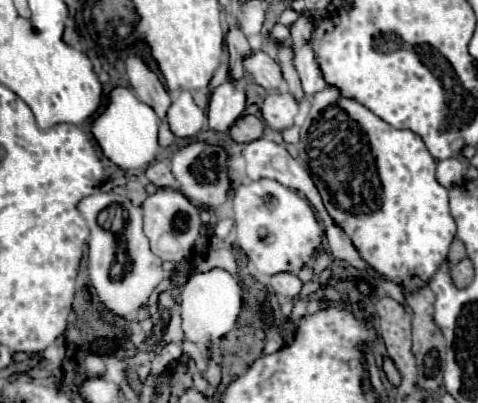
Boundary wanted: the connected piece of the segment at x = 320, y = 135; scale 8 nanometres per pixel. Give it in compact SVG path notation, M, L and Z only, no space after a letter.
M325 86L323 92L313 96L307 124L309 126L301 126L301 142L297 146L299 162L305 164L313 178L333 222L351 238L367 266L401 286L405 294L413 294L427 286L447 258L451 240L455 238L455 220L449 212L447 188L435 178L437 162L427 152L423 140L411 130L389 126L359 102L343 98L341 92L331 86Z

